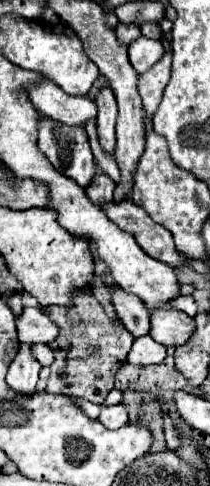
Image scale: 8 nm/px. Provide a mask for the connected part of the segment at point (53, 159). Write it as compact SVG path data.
M41 118L39 126L39 150L57 172L87 188L95 174L95 160L85 128L63 126L51 118Z

